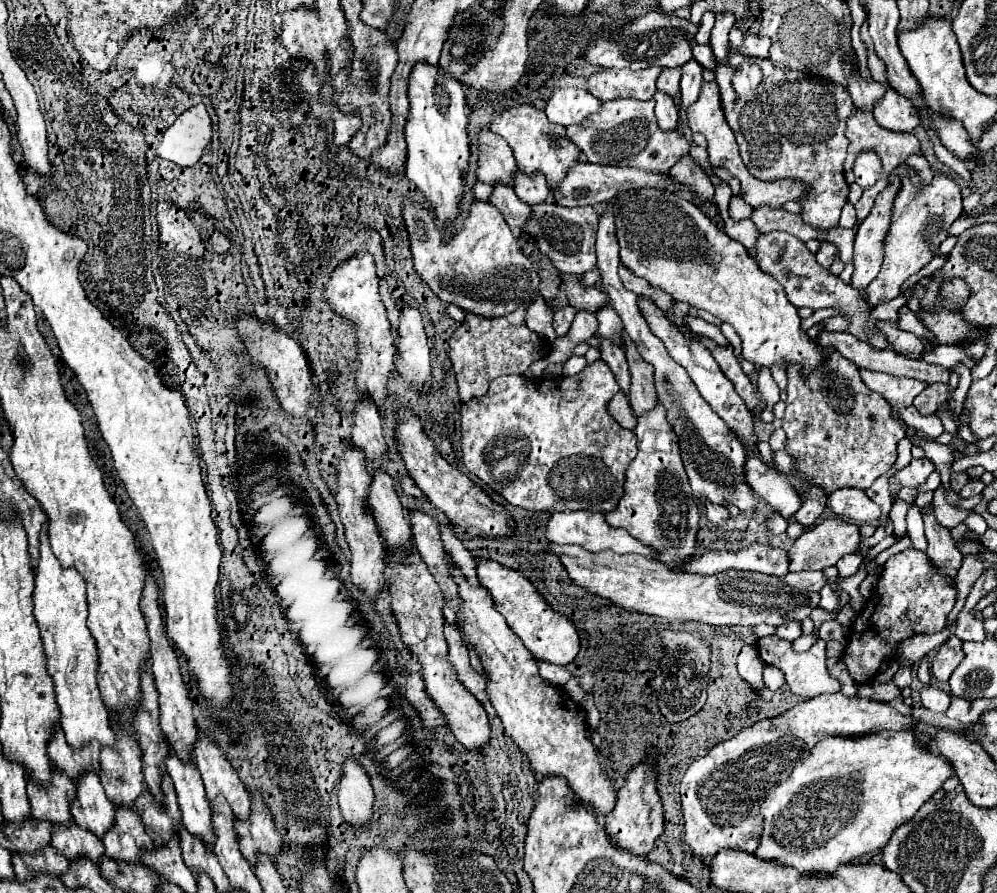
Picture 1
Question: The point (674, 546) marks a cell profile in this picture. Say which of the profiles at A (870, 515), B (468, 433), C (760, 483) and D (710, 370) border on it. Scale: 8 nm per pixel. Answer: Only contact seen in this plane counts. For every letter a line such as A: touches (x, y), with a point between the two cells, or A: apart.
A: apart
B: touches (624, 473)
C: apart
D: apart

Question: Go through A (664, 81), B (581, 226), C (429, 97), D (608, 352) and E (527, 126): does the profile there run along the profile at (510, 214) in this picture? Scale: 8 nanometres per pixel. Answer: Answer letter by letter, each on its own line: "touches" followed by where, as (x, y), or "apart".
A: apart
B: touches (529, 218)
C: apart
D: apart
E: apart

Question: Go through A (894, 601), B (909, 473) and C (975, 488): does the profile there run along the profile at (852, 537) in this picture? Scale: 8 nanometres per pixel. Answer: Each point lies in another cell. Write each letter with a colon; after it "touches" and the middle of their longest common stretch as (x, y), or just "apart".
A: apart
B: apart
C: apart

